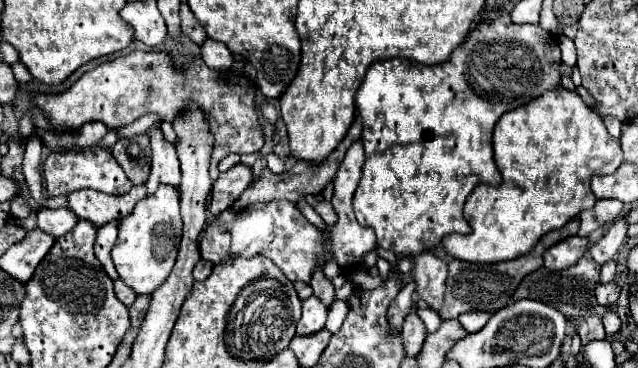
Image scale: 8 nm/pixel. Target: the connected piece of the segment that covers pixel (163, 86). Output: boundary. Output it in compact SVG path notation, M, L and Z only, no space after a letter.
M133 50L127 56L109 60L95 70L85 72L67 92L63 94L37 94L33 100L43 108L49 122L57 128L79 128L85 122L101 120L109 130L117 126L127 126L143 114L157 114L159 120L173 122L183 106L195 102L209 122L209 130L215 138L209 176L215 180L219 176L217 164L229 154L251 154L259 152L265 144L263 128L259 126L259 114L255 108L257 86L243 72L233 70L213 70L199 56L177 64L173 56L163 52L143 52Z

